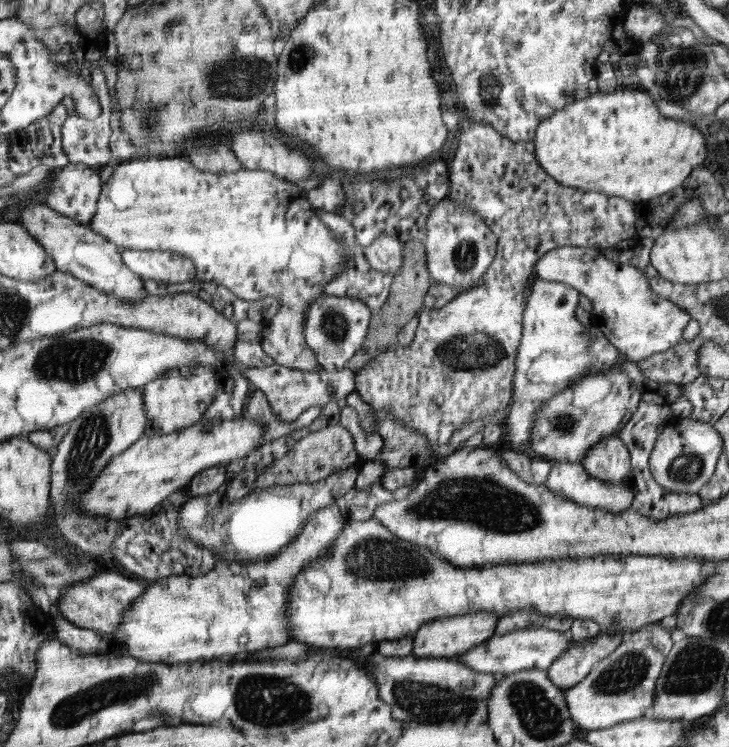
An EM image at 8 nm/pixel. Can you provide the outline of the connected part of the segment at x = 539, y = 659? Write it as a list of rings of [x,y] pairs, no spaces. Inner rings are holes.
[[[522,629],[512,630],[508,634],[498,635],[489,638],[489,641],[482,642],[472,650],[458,654],[454,658],[456,662],[478,670],[486,674],[507,675],[526,669],[548,670],[558,658],[569,648],[572,642],[568,634],[547,629]]]

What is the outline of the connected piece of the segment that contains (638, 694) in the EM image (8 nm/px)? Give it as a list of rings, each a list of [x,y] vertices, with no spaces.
[[[662,620],[628,634],[623,644],[616,651],[593,665],[593,669],[578,685],[565,691],[570,718],[573,719],[576,729],[588,731],[606,729],[649,714],[654,704],[654,697],[656,697],[656,684],[664,666],[664,661],[671,652],[677,638],[671,635],[670,627],[670,620]]]

